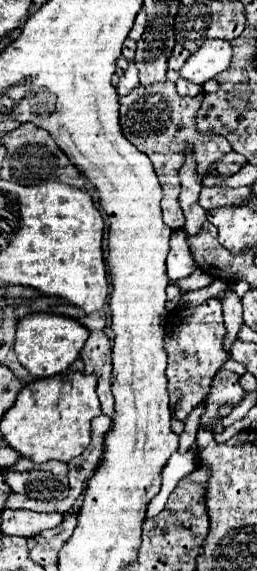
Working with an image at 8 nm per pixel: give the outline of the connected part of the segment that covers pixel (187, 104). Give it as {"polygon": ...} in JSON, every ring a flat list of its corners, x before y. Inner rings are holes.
{"polygon":[[166,80,166,82,150,84,146,88,138,86,128,96,120,98,122,132,140,152,144,152,152,160,154,170,156,170,162,190,164,190,164,198,162,198,162,208,166,208,164,222,172,230,184,228,184,222,186,222,180,202,178,202,178,192,180,192,178,170,184,166,186,156,190,154,192,158,196,158,196,172,202,178,208,172,210,164,214,164,226,152,232,150,230,142,224,136,198,132,198,128,194,124,194,114,198,112,200,104,202,104,202,96,204,96,204,92,200,92,196,96,178,96,174,82]]}

